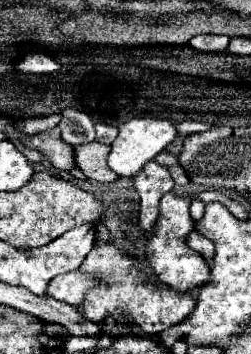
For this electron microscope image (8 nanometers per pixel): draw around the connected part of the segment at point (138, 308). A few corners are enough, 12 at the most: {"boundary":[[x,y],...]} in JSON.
{"boundary":[[96,243],[80,269],[102,279],[80,305],[156,335],[194,311],[188,293],[154,289],[138,263]]}

